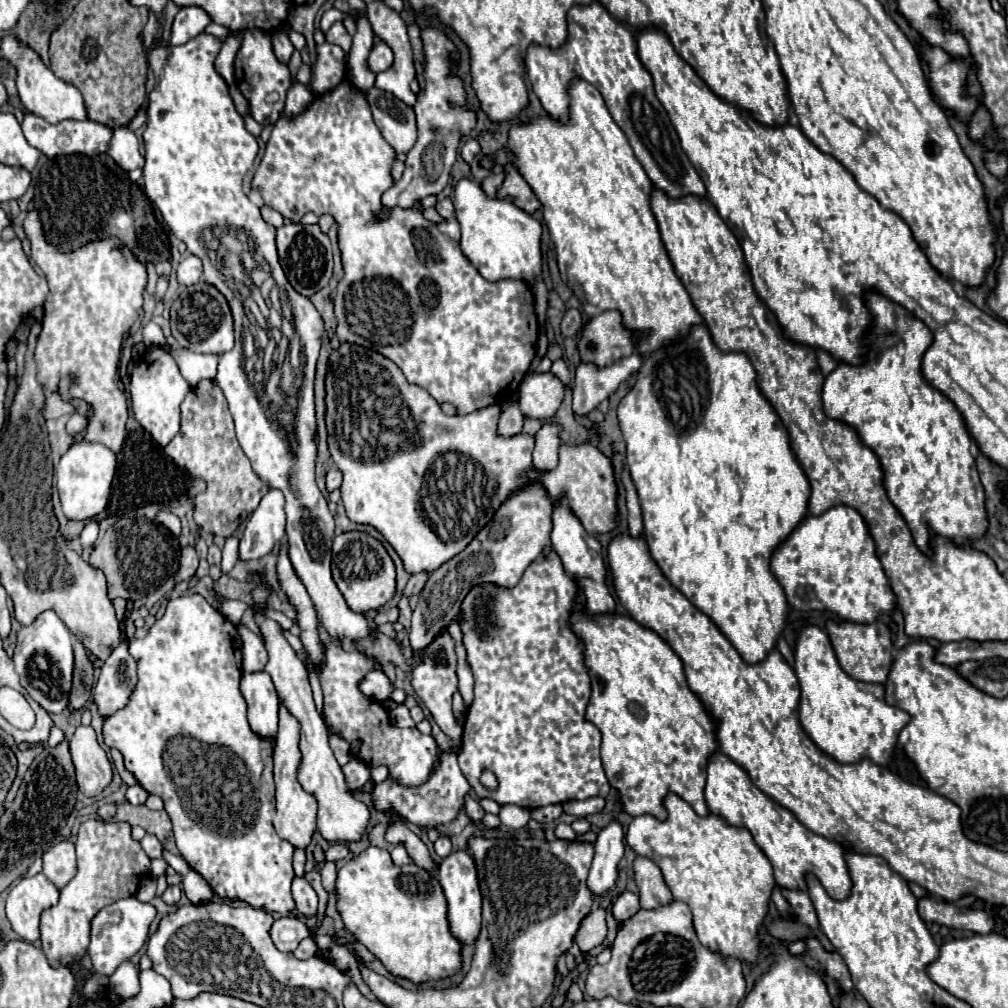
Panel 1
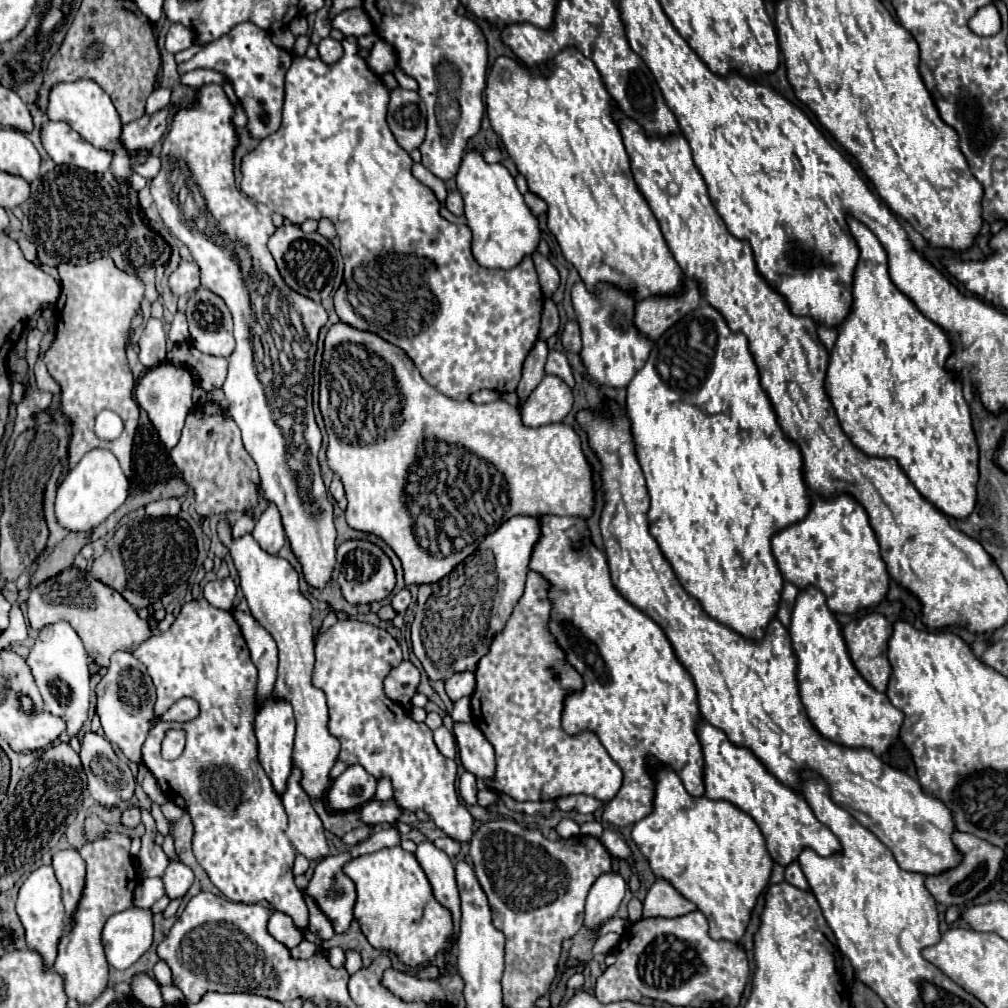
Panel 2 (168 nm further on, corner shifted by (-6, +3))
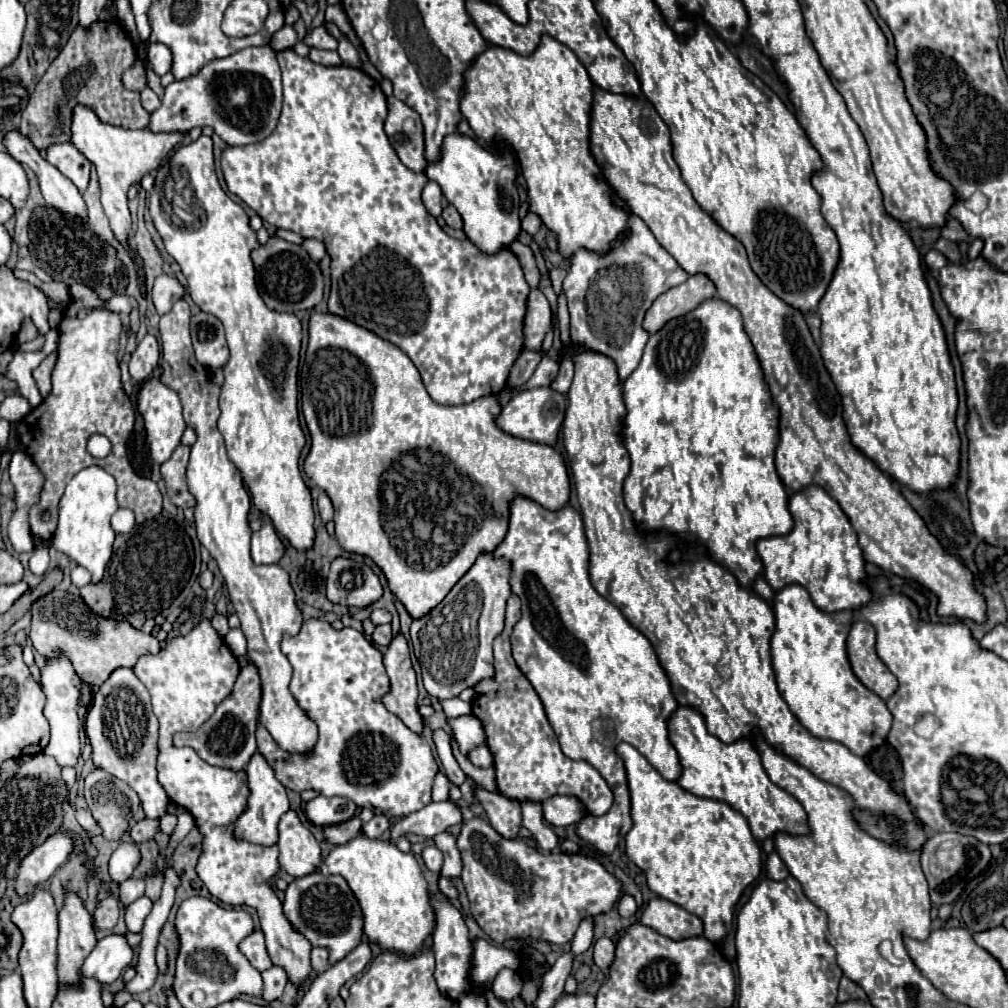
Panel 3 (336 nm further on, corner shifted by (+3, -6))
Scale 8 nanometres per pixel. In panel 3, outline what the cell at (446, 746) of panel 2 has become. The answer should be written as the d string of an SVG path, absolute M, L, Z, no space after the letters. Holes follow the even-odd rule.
M439 771L433 785L433 801L447 801L447 797L449 797L449 779L445 777L443 771Z

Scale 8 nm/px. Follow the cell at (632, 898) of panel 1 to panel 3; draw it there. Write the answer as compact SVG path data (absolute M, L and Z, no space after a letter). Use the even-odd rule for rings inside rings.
M629 893L621 895L621 897L619 897L619 901L617 901L617 911L619 911L619 915L621 915L621 917L631 917L631 915L635 915L637 905L635 905L633 895L629 895Z

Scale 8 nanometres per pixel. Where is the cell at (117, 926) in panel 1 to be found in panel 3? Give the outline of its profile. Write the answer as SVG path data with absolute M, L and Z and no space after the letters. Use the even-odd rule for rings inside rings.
M111 933L97 941L91 955L85 959L81 973L85 977L95 977L99 983L113 983L123 975L133 963L133 949L125 935Z

